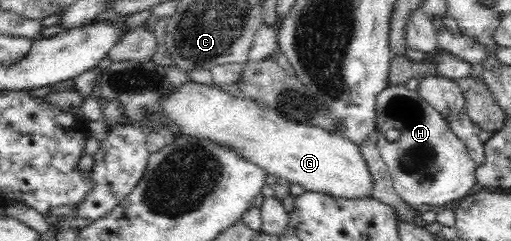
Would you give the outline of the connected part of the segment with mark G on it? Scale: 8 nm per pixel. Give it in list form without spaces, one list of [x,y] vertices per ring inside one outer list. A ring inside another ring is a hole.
[[[192,80],[172,96],[164,98],[162,105],[166,117],[180,125],[182,135],[209,138],[233,146],[283,183],[300,184],[308,192],[325,194],[334,199],[360,201],[373,198],[372,173],[360,147],[342,134],[290,122],[269,110],[260,110],[249,100],[234,98],[213,85]]]

